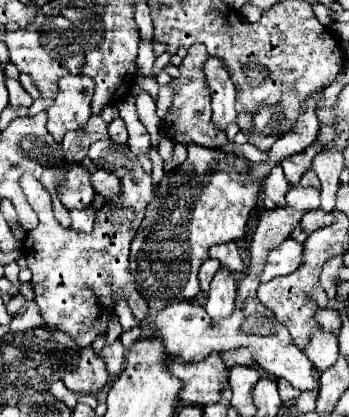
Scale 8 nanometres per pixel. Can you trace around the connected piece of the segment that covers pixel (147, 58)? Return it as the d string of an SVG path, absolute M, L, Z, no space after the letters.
M140 41L140 47L138 47L138 71L140 71L142 75L150 75L150 73L152 73L152 67L154 67L152 45Z

